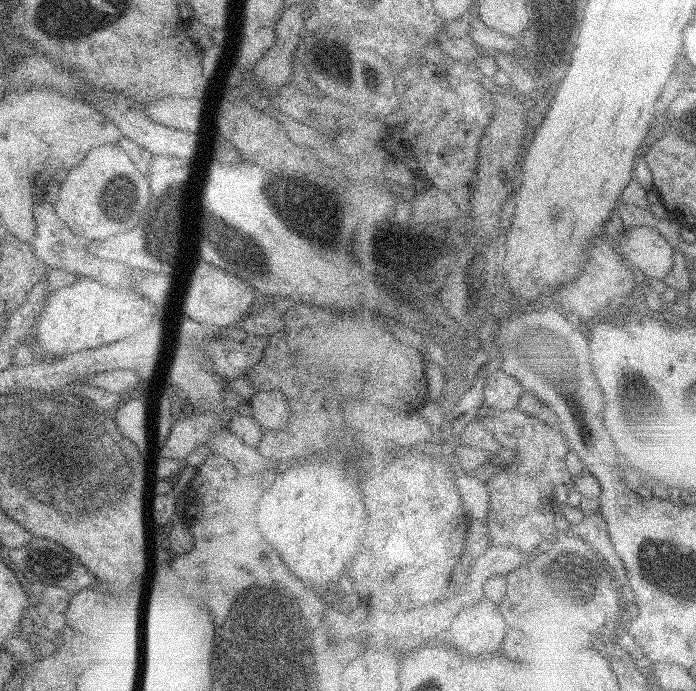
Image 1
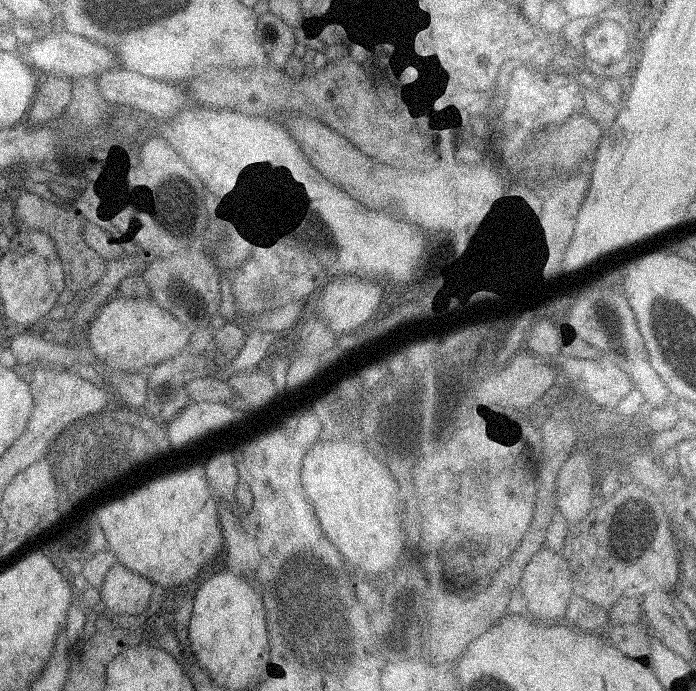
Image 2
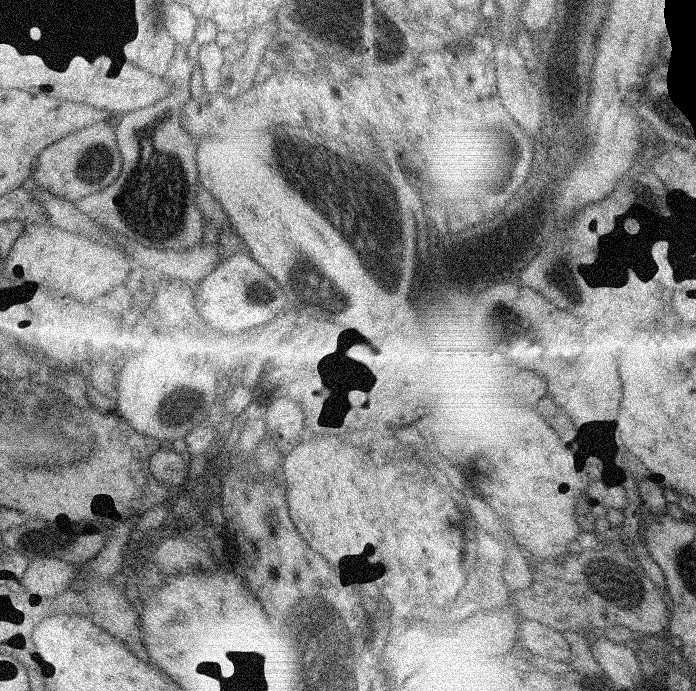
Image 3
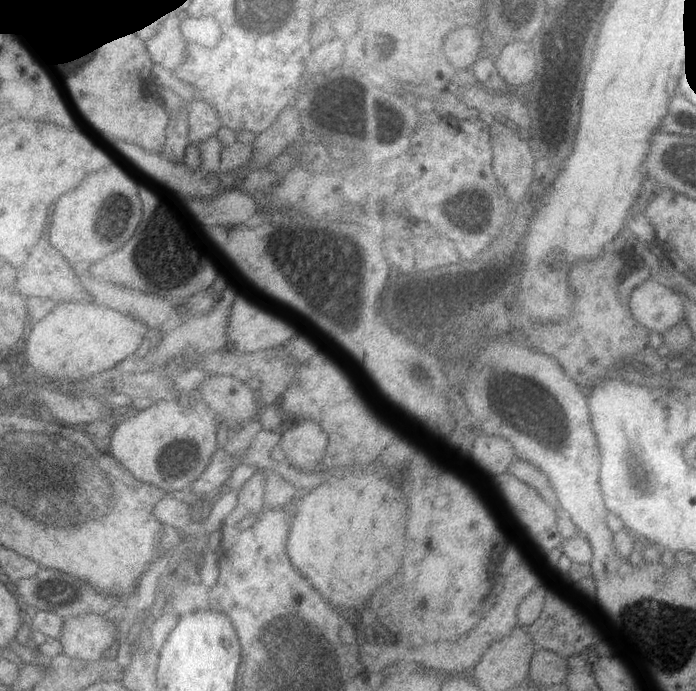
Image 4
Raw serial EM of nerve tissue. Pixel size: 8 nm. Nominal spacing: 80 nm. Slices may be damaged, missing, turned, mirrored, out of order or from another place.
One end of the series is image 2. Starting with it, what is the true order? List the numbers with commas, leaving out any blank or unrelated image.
2, 1, 4, 3

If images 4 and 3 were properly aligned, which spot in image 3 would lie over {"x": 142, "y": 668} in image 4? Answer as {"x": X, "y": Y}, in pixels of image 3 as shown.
{"x": 119, "y": 618}

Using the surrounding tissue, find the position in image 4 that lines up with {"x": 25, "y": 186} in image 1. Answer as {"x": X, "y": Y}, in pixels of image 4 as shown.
{"x": 19, "y": 211}

